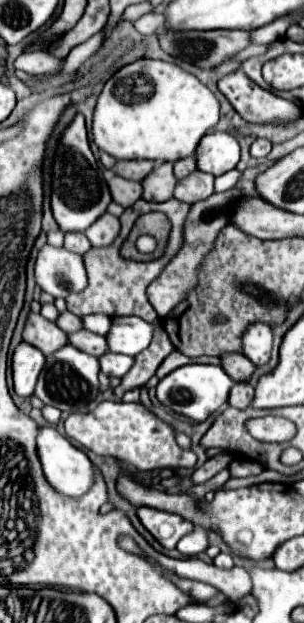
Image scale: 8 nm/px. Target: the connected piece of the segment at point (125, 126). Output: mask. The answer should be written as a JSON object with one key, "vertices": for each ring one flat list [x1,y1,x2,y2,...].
{"vertices":[[138,59,116,71,104,85,92,121,98,149,114,159,178,161,192,155,200,139,216,127,220,103,200,79,176,63]]}

